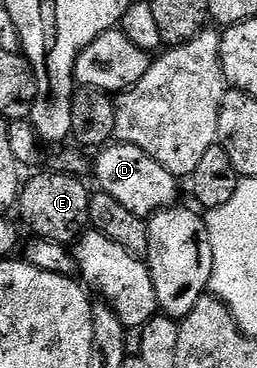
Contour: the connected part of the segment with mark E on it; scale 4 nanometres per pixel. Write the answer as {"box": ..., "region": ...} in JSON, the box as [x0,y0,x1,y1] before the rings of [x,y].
{"box":[19,170,91,246],"region":[[[64,170],[57,172],[41,172],[24,181],[19,197],[19,209],[25,224],[34,233],[34,237],[43,240],[53,240],[66,246],[76,245],[86,230],[90,227],[89,202],[91,191],[81,181],[80,175]]]}

